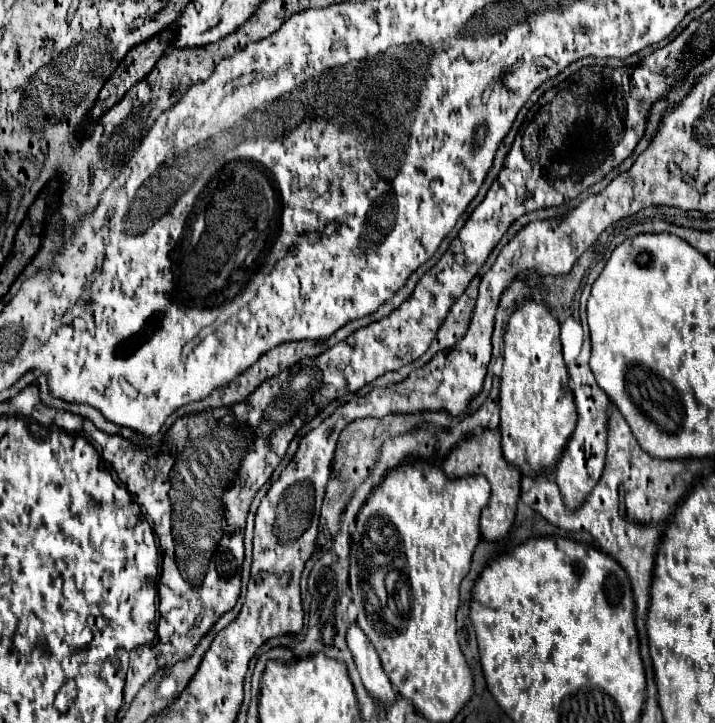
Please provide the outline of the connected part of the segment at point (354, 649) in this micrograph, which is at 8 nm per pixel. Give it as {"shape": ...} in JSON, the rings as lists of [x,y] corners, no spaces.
{"shape":[[[354,622],[348,626],[348,634],[346,634],[346,642],[348,648],[354,656],[354,662],[358,666],[360,678],[366,686],[366,690],[380,702],[390,704],[396,698],[396,692],[392,690],[392,684],[380,664],[378,652],[374,650],[372,642],[366,638],[364,630]]]}

